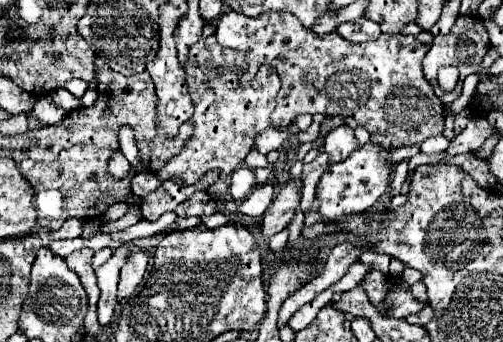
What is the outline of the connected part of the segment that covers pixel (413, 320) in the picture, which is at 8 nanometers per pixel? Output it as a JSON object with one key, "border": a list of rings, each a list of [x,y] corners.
{"border":[[[427,304],[419,314],[411,314],[411,316],[407,318],[407,322],[409,322],[409,324],[417,324],[417,326],[425,326],[425,324],[431,320],[431,316],[433,316],[433,308]]]}

